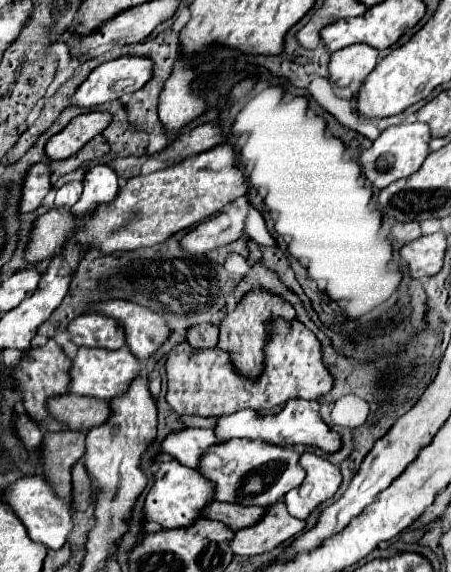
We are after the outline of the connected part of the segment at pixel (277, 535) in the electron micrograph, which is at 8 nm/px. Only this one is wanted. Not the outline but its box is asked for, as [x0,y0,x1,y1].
[230,500,304,556]

